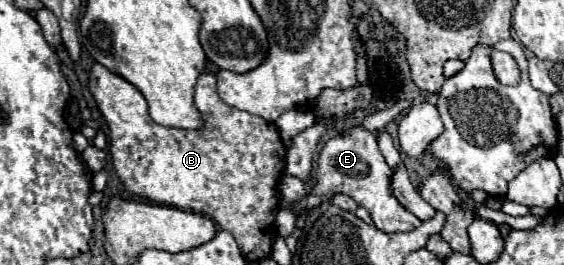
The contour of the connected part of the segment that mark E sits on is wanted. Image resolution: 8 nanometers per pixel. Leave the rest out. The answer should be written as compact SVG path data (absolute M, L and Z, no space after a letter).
M353 127L347 135L327 141L327 145L323 147L323 151L319 155L317 185L313 187L313 193L305 201L299 201L295 207L307 211L311 207L321 205L325 199L329 199L337 193L345 193L345 195L353 197L357 205L361 205L369 211L369 215L379 231L383 231L383 233L413 231L421 225L421 221L395 199L393 189L391 189L391 175L393 175L393 169L387 165L385 157L381 155L375 133L367 131L365 127Z

